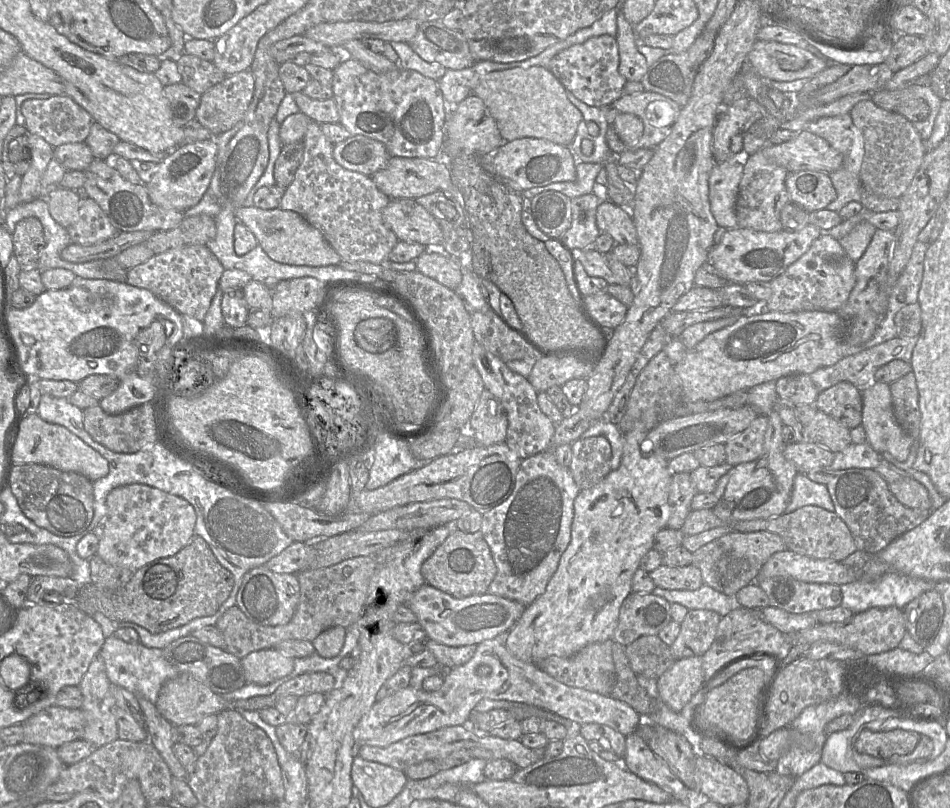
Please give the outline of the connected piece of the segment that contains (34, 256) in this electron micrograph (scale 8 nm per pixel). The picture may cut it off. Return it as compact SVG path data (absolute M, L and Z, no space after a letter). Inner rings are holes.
M36 217L20 220L12 233L14 256L22 269L37 267L37 261L45 247L44 230Z

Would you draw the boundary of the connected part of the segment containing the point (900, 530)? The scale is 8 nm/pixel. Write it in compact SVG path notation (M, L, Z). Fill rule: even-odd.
M824 467L813 469L806 475L827 487L835 513L848 526L857 549L869 554L878 554L890 542L922 524L934 512L902 505L890 491L889 483L875 469L832 470Z

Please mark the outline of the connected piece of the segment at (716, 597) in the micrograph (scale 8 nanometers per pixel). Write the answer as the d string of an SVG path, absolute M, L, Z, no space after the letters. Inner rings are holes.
M704 583L696 590L668 590L656 586L652 593L665 598L670 603L679 603L688 609L715 611L721 617L727 615L736 606L733 597L727 596Z

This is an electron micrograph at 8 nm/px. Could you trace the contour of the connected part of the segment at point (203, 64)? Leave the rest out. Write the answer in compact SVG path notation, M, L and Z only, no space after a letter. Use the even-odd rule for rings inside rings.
M185 52L179 56L176 64L182 77L181 82L201 95L227 77L212 61Z

